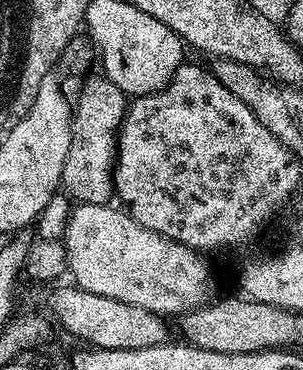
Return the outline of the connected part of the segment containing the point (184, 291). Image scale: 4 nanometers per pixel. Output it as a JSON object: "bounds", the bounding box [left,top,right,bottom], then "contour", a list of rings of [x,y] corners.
{"bounds":[65,203,213,318],"contour":[[[78,203],[69,213],[65,237],[69,274],[78,289],[110,297],[167,318],[206,305],[213,274],[204,253],[143,228],[120,207]]]}

